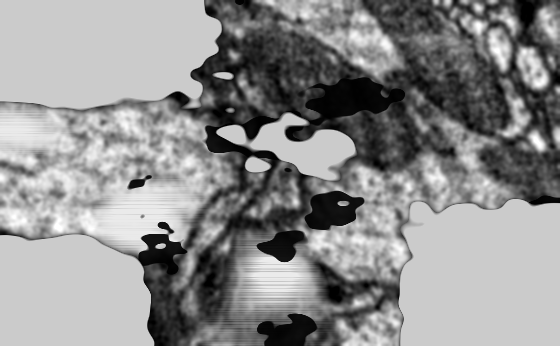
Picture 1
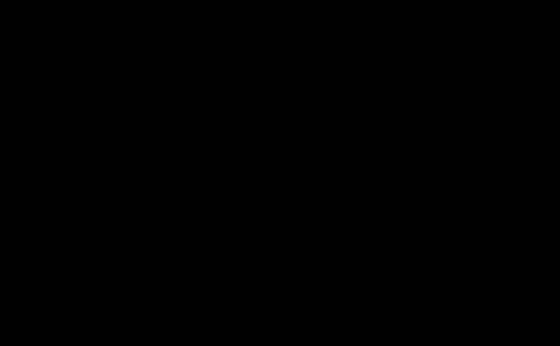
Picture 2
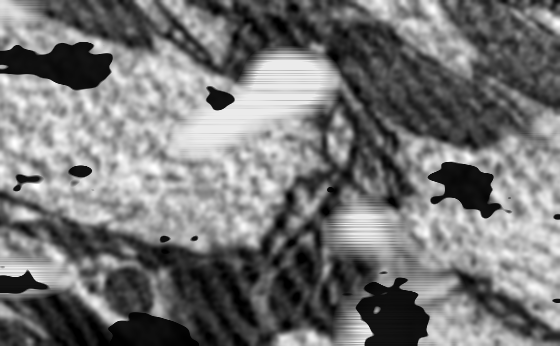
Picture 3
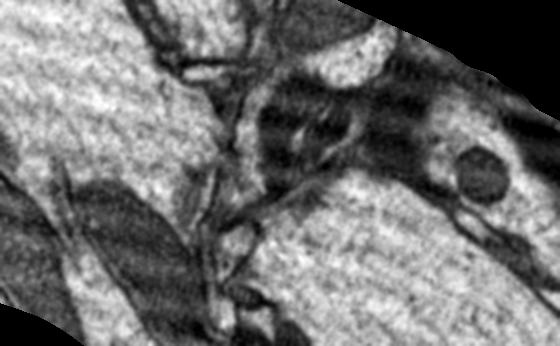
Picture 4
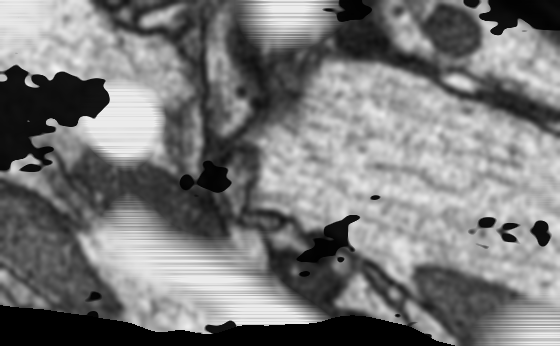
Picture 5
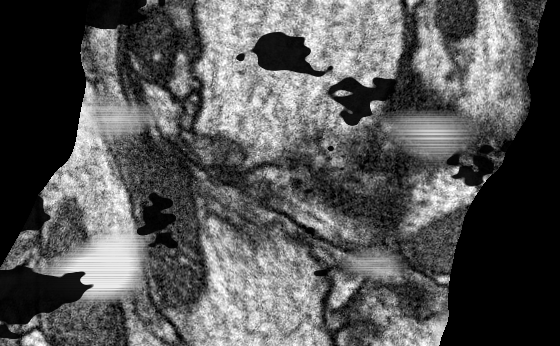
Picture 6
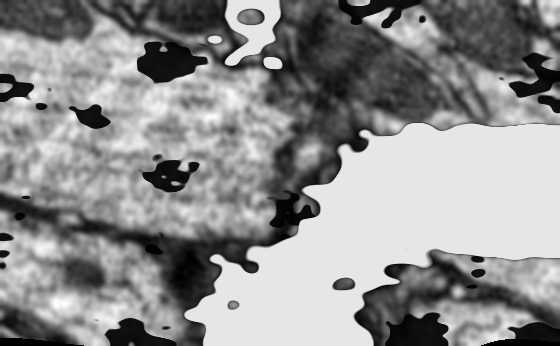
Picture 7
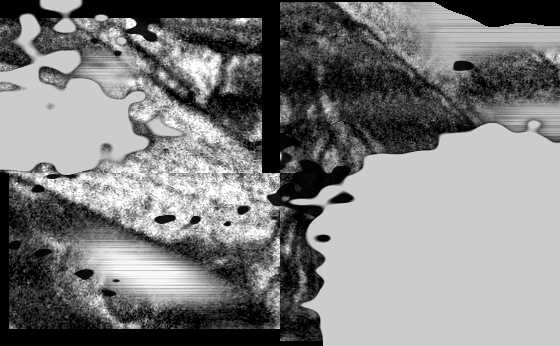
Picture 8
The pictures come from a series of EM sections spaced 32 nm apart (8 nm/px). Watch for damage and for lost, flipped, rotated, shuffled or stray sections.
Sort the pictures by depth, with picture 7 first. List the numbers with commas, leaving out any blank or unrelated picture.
7, 6, 5, 4, 3, 1, 8

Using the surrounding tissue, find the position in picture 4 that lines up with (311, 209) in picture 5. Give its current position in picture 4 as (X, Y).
(291, 300)

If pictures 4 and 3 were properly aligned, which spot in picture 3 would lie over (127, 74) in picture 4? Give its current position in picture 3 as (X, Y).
(509, 259)

